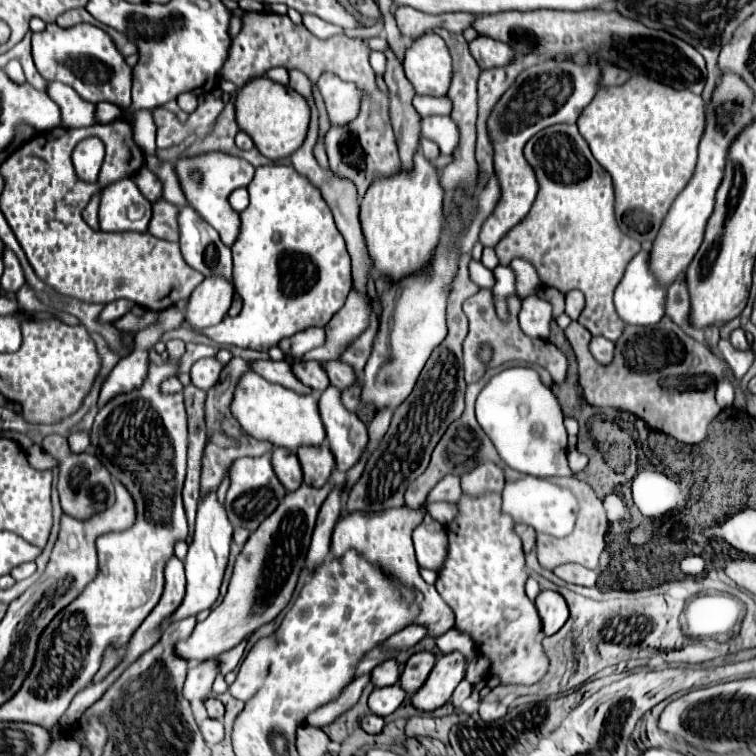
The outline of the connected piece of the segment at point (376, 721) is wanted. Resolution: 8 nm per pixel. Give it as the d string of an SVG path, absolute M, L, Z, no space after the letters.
M367 713L367 715L361 717L359 725L361 725L361 729L363 729L365 733L377 735L377 733L381 733L381 729L383 729L383 719L377 717L377 715L373 715L373 713Z

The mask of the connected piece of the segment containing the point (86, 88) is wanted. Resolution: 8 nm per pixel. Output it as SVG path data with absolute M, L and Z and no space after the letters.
M49 23L45 31L33 33L33 61L43 79L61 81L91 103L107 101L121 109L131 107L131 67L119 55L111 37L95 25L79 23L63 29Z

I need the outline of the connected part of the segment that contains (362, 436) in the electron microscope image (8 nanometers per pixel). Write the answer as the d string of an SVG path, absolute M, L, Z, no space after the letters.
M333 385L319 393L319 413L335 465L345 473L361 459L367 447L367 425L341 405L341 391Z

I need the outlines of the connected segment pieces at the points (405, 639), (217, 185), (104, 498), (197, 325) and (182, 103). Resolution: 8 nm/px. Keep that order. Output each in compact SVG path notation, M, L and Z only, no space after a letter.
M412 625L392 635L382 645L378 646L378 648L397 648L400 650L406 650L414 646L426 636L427 629L425 629L425 627L420 625Z
M209 151L195 157L181 157L175 163L175 173L187 203L221 235L221 241L231 247L239 235L239 213L229 205L229 195L237 187L247 187L253 179L255 167L235 155L221 151Z
M61 435L45 437L43 439L43 449L53 459L57 459L57 469L59 469L57 491L59 491L61 507L67 515L73 515L77 519L87 519L89 515L95 513L95 509L105 509L107 505L113 505L115 493L113 493L111 475L93 453L89 453L89 451L83 451L83 453L69 451L69 443Z
M209 277L195 287L187 299L185 319L195 331L213 327L223 321L233 301L233 285L221 277Z
M183 93L181 97L177 97L177 103L185 113L193 113L197 107L197 97L193 93Z

